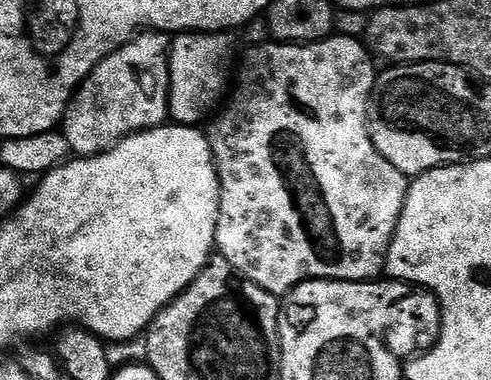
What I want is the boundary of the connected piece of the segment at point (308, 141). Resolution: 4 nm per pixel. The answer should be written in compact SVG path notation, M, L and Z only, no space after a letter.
M331 35L311 45L267 43L247 48L246 58L243 61L241 58L240 68L236 73L236 84L224 108L213 118L214 126L208 129L214 166L218 168L218 182L220 183L220 211L214 236L217 252L224 259L228 259L228 263L232 263L232 267L240 276L275 295L285 295L303 281L315 279L372 281L381 278L386 267L386 256L390 250L394 232L398 230L398 220L406 202L407 177L400 171L396 171L396 167L392 167L392 163L388 163L388 159L384 159L380 151L376 151L376 143L372 143L368 131L366 106L370 99L370 92L374 89L375 58L361 40L358 42L354 37L338 36Z

